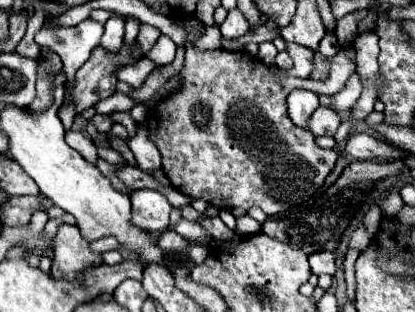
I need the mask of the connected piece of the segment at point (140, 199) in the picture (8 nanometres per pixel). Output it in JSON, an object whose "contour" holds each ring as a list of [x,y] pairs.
{"contour":[[[137,189],[131,193],[131,205],[133,225],[151,233],[163,233],[169,227],[171,205],[163,193],[153,189]]]}

